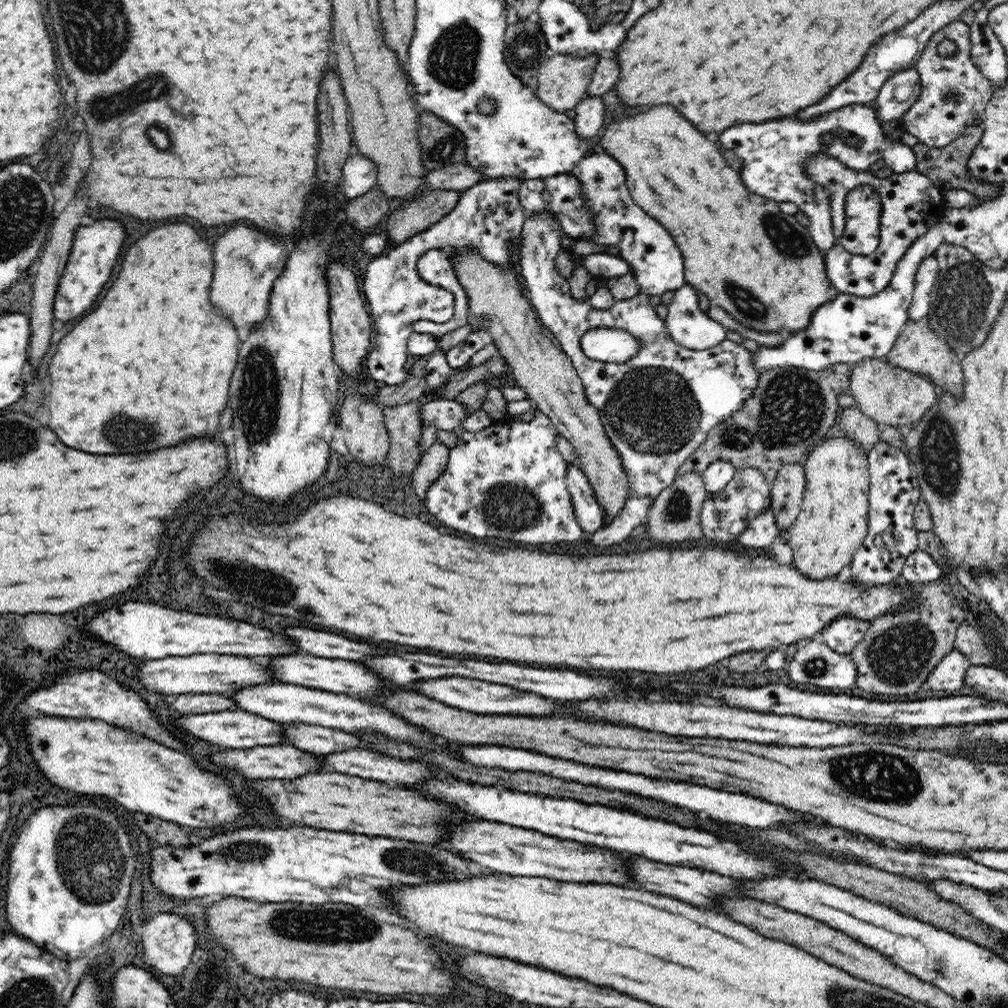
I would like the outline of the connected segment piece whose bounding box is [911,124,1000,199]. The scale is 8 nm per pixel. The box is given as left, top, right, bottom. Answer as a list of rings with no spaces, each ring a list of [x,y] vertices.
[[[970,125],[960,137],[954,142],[946,145],[942,148],[928,147],[920,142],[916,143],[911,149],[915,152],[917,158],[917,165],[915,170],[920,174],[927,176],[942,192],[952,189],[962,189],[968,192],[984,198],[996,198],[1000,194],[998,185],[994,183],[988,183],[986,181],[978,181],[976,177],[972,177],[970,169],[968,169],[968,160],[970,160],[970,154],[972,154],[976,144],[980,142],[982,135],[984,134],[984,126],[982,125]]]

